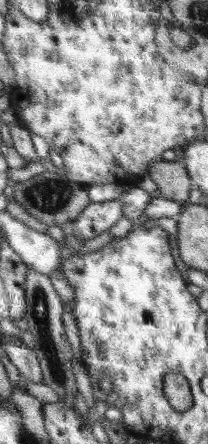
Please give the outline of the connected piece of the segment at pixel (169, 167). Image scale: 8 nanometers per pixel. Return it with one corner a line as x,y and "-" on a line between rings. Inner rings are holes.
162,160
149,164
149,175
165,198
184,202
190,193
190,177
178,162

